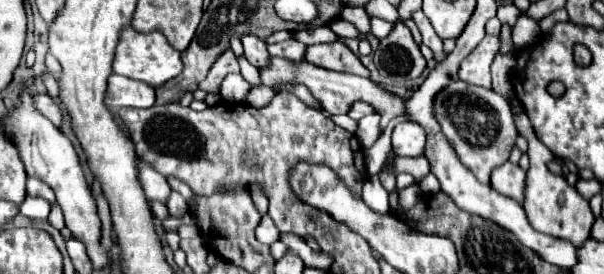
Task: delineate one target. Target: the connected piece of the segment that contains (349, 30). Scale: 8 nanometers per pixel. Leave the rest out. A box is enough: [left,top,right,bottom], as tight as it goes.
[331,18,359,38]

